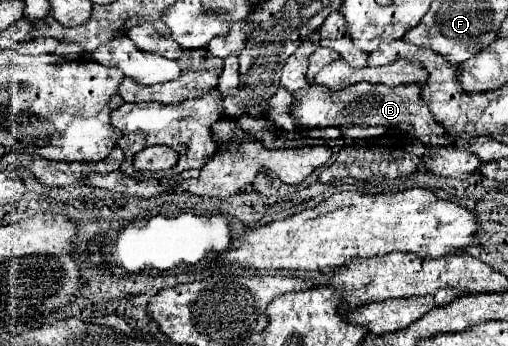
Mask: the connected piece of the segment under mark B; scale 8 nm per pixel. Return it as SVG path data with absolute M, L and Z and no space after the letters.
M357 83L341 93L329 93L323 85L307 85L297 91L293 101L293 119L299 129L315 129L315 127L339 127L343 131L343 139L351 145L357 139L381 137L393 131L393 135L407 133L409 137L421 139L425 145L443 147L457 145L457 139L449 137L441 123L431 115L429 107L419 95L417 85L373 85L373 83Z

